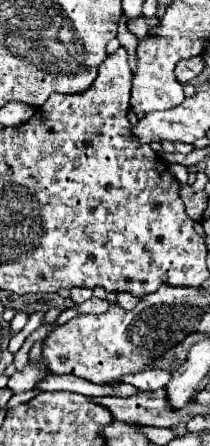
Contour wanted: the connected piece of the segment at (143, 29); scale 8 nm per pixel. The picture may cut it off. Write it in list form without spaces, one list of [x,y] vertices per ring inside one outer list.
[[[138,17],[138,19],[134,19],[134,21],[128,21],[128,27],[130,27],[130,31],[140,39],[140,41],[144,41],[144,39],[148,39],[150,37],[150,33],[158,27],[158,17]]]

